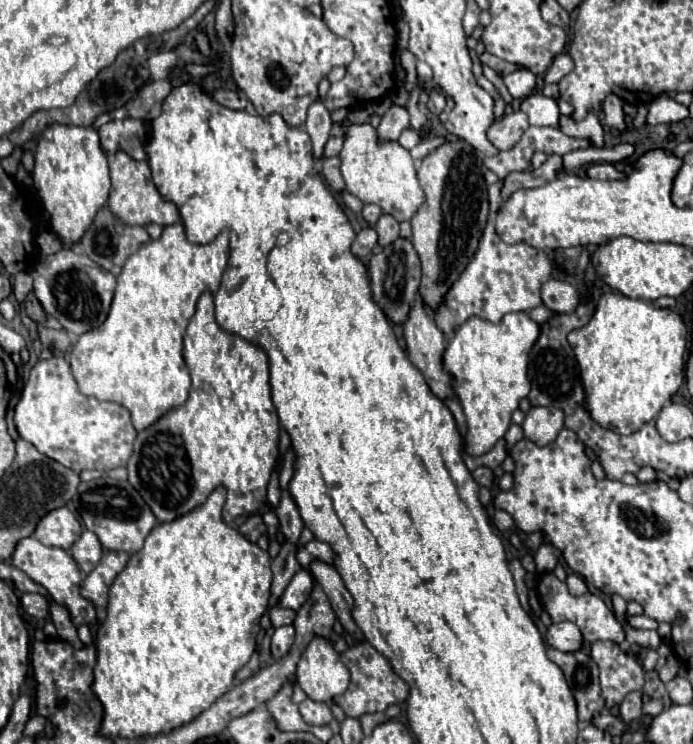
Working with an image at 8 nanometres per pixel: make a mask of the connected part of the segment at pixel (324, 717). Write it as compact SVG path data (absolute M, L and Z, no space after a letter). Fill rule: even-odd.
M305 699L299 705L299 711L309 725L327 725L333 719L327 703L317 703L317 701L311 701L311 699Z

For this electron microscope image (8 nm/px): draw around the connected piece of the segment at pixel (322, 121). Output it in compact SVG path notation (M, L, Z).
M315 101L309 111L307 111L307 121L305 121L305 131L309 133L311 141L313 141L313 155L315 159L323 159L323 149L325 143L329 139L329 131L331 131L331 115L327 111L327 107L321 101Z

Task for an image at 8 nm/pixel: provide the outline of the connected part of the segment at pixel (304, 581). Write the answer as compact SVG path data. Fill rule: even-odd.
M301 569L299 573L293 575L289 587L281 595L279 607L289 607L289 609L297 611L307 601L307 597L311 595L311 591L313 591L313 577L311 577L309 571Z

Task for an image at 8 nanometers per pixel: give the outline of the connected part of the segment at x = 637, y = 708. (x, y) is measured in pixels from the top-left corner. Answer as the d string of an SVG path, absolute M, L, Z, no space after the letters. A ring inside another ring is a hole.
M629 693L623 699L623 703L619 705L619 713L621 713L621 719L625 723L637 721L643 715L643 709L641 709L641 693Z

